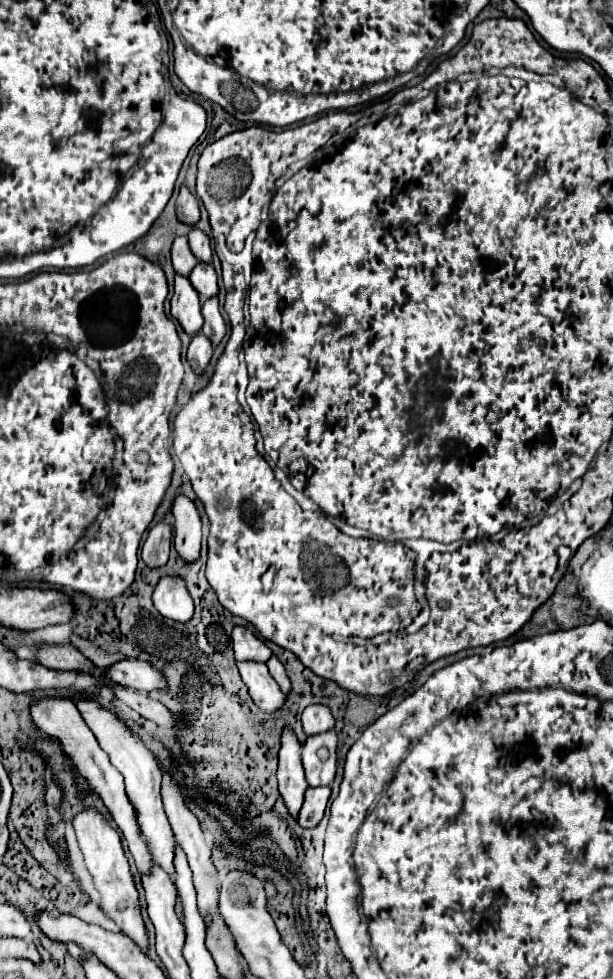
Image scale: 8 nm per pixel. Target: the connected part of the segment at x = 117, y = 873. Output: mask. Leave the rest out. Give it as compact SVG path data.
M87 809L81 811L75 819L73 819L73 827L75 827L75 835L77 835L77 843L79 849L85 857L85 865L93 877L93 885L101 895L101 911L121 929L123 935L131 937L137 947L141 947L141 951L147 953L147 929L141 917L141 903L139 903L139 893L133 881L133 875L129 871L129 863L127 857L123 853L121 847L121 837L115 829L111 829L111 825L107 823L107 819L95 811L95 809Z

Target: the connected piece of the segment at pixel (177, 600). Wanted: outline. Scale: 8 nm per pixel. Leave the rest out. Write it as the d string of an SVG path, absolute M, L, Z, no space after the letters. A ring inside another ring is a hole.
M161 577L153 593L153 607L171 621L187 623L193 615L193 599L179 577Z

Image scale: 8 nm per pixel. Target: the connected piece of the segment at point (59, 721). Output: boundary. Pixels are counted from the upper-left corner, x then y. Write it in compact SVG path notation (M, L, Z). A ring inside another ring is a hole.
M41 697L31 705L31 717L35 721L35 725L39 727L39 731L53 735L61 741L65 753L71 757L71 761L77 765L79 773L91 783L91 787L97 791L97 795L101 797L101 801L105 803L105 807L109 809L113 821L117 823L119 831L123 833L127 845L129 845L129 853L135 859L135 865L139 869L141 875L149 875L151 873L151 855L145 847L145 841L141 837L137 819L135 819L135 809L131 807L131 803L125 797L123 791L123 777L119 775L119 771L115 771L115 767L111 767L109 757L101 751L95 735L89 731L89 727L83 723L83 717L79 715L77 707L69 701L69 699L57 699L57 697Z

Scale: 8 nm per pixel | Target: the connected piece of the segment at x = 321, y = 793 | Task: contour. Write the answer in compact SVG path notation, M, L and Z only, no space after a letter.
M309 787L305 793L305 803L301 807L301 815L299 815L299 825L305 829L313 829L319 825L319 821L323 819L327 801L329 801L331 789L329 787Z

